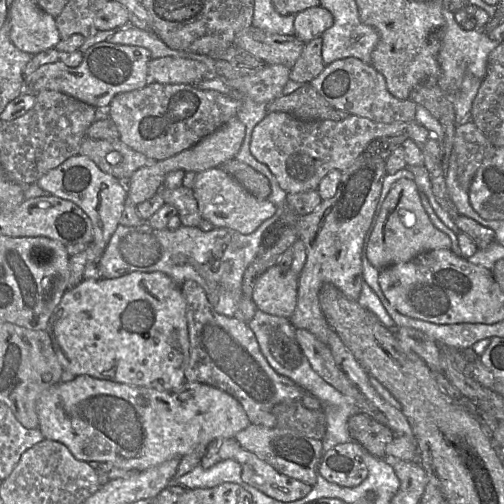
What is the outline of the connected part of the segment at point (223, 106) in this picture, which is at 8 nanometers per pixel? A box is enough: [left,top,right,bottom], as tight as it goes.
[108,81,241,161]

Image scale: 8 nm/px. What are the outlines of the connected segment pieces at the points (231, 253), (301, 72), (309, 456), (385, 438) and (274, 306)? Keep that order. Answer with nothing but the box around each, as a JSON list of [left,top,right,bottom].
[[98,172,287,317],[290,36,326,84],[235,424,323,486],[348,412,395,458],[252,265,298,319]]

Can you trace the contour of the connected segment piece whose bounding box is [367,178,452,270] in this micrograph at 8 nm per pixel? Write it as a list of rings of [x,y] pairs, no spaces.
[[[402,178],[385,198],[367,246],[367,258],[376,269],[383,270],[408,262],[432,250],[451,249],[449,236],[433,225],[422,205],[420,194],[413,180]]]

